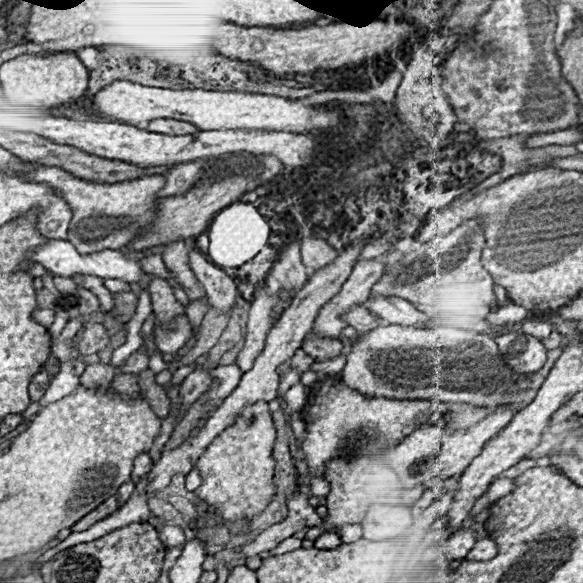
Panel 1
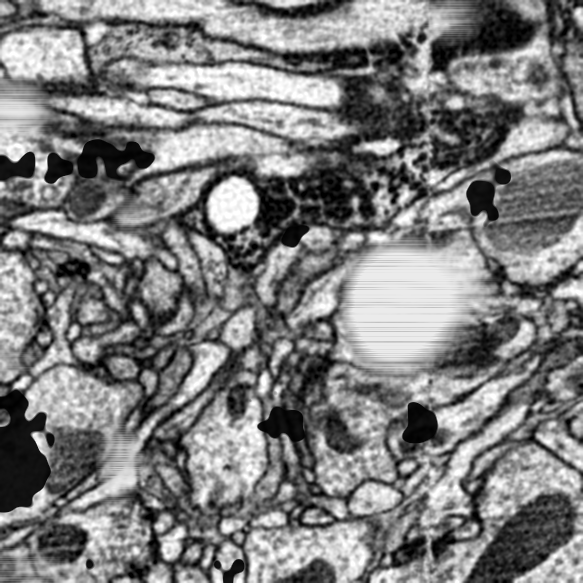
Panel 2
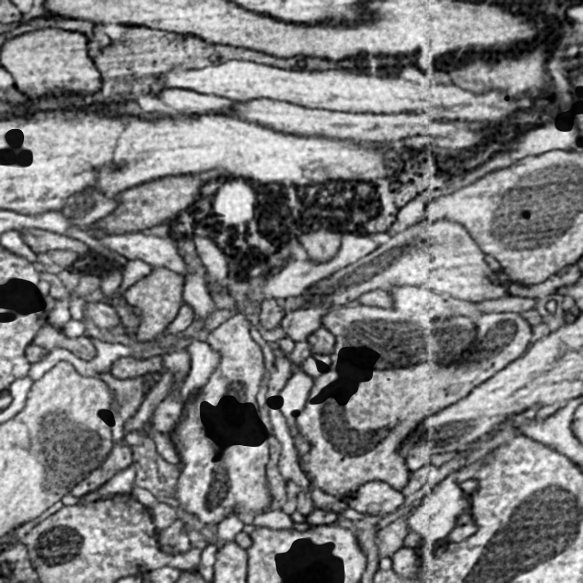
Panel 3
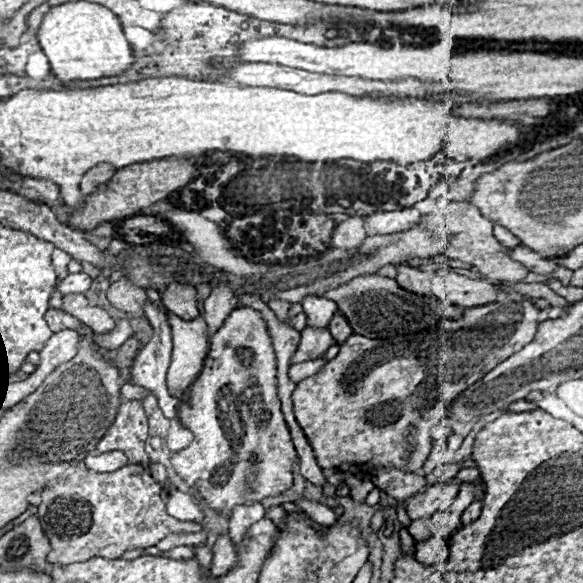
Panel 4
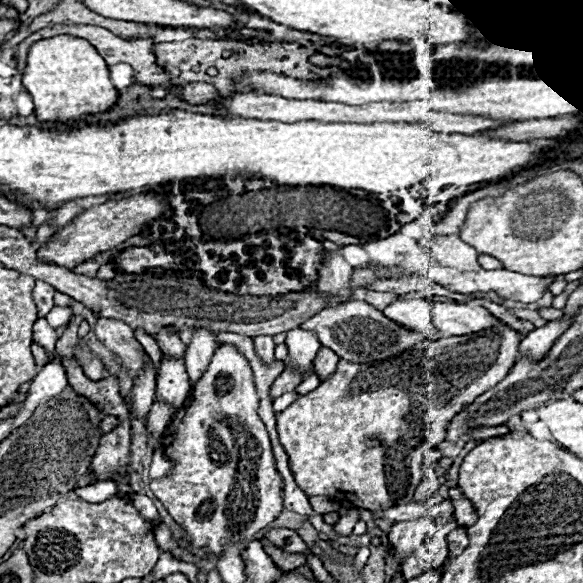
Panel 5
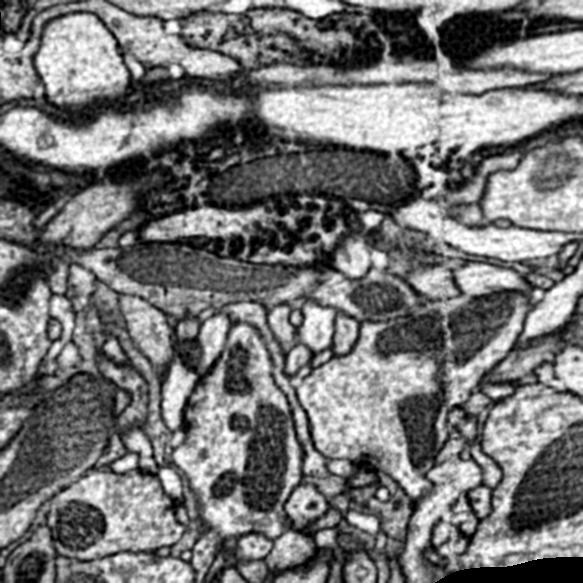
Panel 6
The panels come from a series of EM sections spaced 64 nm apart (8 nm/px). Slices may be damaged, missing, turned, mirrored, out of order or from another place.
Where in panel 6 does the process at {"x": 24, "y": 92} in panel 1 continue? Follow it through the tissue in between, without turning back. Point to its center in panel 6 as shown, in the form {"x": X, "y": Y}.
{"x": 81, "y": 62}

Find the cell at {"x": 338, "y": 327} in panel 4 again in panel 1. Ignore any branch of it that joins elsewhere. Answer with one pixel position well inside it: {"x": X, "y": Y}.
{"x": 323, "y": 350}

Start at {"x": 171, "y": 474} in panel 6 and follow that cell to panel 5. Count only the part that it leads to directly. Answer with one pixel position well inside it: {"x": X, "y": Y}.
{"x": 146, "y": 507}

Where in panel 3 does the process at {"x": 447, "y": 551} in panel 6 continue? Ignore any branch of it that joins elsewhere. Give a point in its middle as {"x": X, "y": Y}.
{"x": 405, "y": 561}

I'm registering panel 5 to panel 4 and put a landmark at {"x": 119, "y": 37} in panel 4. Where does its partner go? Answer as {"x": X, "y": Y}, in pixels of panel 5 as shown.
{"x": 98, "y": 69}

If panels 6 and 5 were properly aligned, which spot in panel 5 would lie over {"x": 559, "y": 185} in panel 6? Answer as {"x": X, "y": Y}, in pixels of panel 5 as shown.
{"x": 546, "y": 229}

